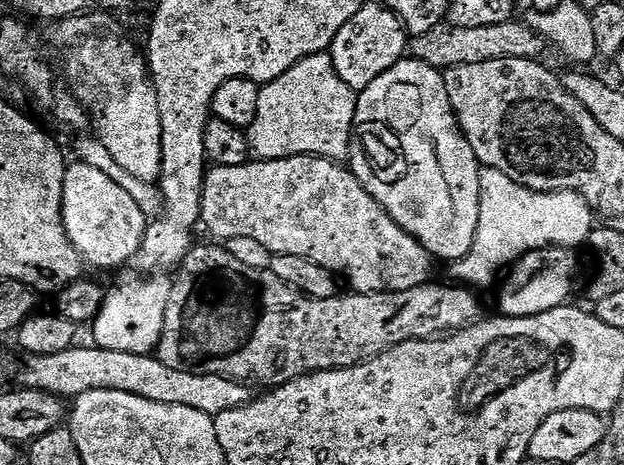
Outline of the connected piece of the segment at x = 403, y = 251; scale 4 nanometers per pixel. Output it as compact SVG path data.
M286 157L276 161L251 159L241 166L208 168L203 178L201 225L220 242L242 237L253 239L272 255L299 257L316 265L324 274L336 273L344 277L356 293L409 291L432 280L431 254L385 212L369 191L365 191L346 164L329 157Z

